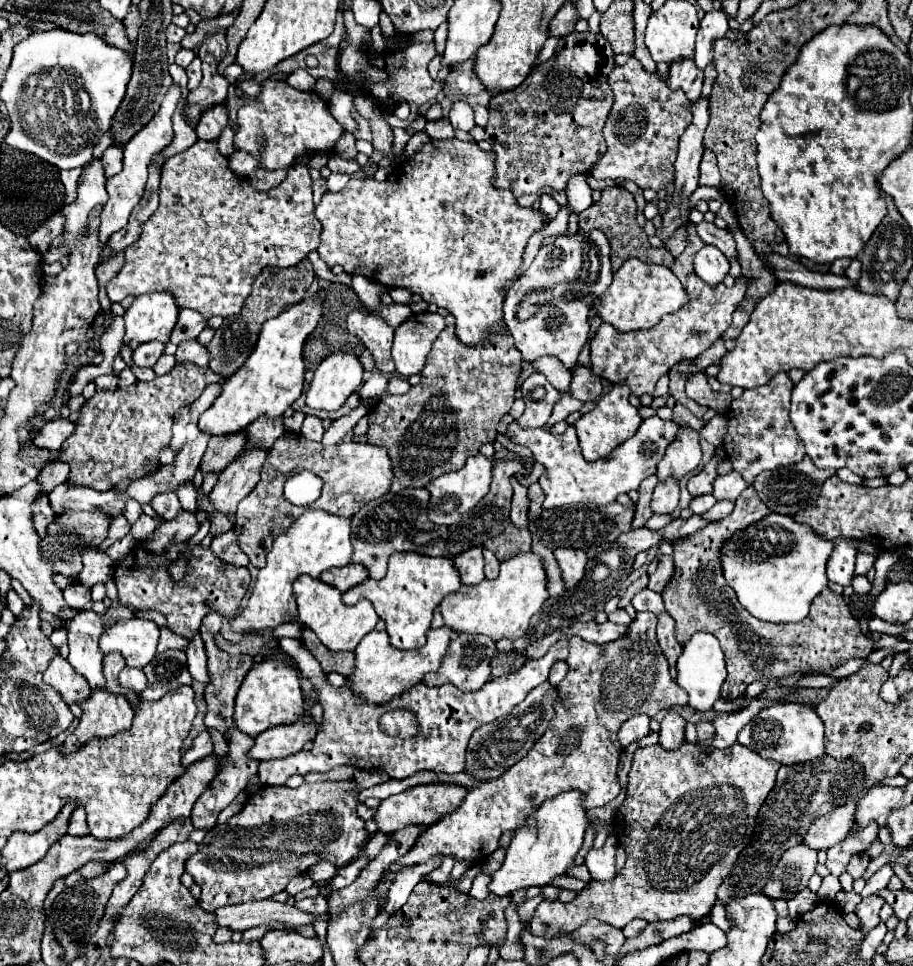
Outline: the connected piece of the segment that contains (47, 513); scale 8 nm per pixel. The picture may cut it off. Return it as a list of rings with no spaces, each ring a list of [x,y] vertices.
[[[39,495],[33,503],[33,525],[39,533],[39,537],[45,537],[45,527],[55,519],[55,513],[49,505],[49,497],[47,495]]]

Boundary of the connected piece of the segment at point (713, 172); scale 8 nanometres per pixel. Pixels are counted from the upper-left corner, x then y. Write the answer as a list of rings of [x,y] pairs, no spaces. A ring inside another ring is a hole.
[[[707,151],[703,153],[703,161],[701,161],[701,179],[699,185],[711,185],[711,187],[719,187],[719,169],[715,163],[715,153]]]

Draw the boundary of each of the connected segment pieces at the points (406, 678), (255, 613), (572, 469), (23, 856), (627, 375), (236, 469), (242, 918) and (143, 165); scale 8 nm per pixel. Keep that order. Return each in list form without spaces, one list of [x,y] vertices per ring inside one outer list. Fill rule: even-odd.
[[[439,627],[439,629],[429,629],[427,631],[427,643],[419,649],[395,649],[389,645],[389,635],[387,631],[371,631],[367,637],[361,639],[359,647],[355,649],[357,657],[357,669],[351,677],[347,677],[347,685],[361,695],[363,699],[371,703],[385,703],[391,701],[395,695],[401,691],[417,685],[427,673],[437,671],[441,667],[443,655],[447,655],[447,647],[451,639],[455,637],[455,631],[449,627]]]
[[[307,509],[295,523],[275,539],[273,549],[267,555],[267,565],[259,569],[257,583],[251,591],[249,603],[241,615],[231,621],[233,631],[255,631],[265,627],[275,627],[289,621],[285,613],[293,613],[293,581],[299,575],[319,577],[325,569],[343,567],[351,563],[351,517],[331,515],[329,511]]]
[[[657,415],[649,417],[641,423],[639,431],[623,445],[619,445],[607,459],[597,459],[593,463],[583,459],[573,425],[569,425],[563,435],[551,435],[545,429],[519,427],[519,423],[513,421],[509,423],[505,437],[509,437],[517,445],[529,447],[535,455],[535,461],[545,465],[545,473],[539,479],[539,485],[545,491],[543,507],[553,509],[553,507],[577,505],[577,503],[609,505],[609,503],[615,503],[617,495],[629,493],[631,489],[639,489],[643,479],[655,473],[657,463],[661,461],[669,443],[675,441],[675,435],[679,433],[679,429],[681,427],[675,421],[663,421]]]
[[[67,803],[59,811],[59,815],[43,829],[39,829],[35,833],[11,835],[7,845],[1,849],[1,855],[7,861],[7,871],[13,873],[13,871],[31,867],[33,863],[39,863],[39,859],[43,859],[47,849],[67,833],[69,815],[73,813],[73,809],[75,809],[75,803]]]
[[[689,273],[687,277],[687,305],[679,311],[663,315],[663,319],[651,329],[617,333],[611,325],[601,323],[591,339],[591,363],[599,377],[609,379],[611,383],[627,383],[631,393],[641,397],[645,393],[653,393],[655,383],[661,375],[665,375],[675,363],[683,359],[695,359],[705,349],[709,349],[731,325],[731,315],[737,305],[743,301],[749,279],[745,275],[737,277],[733,285],[719,283],[709,287],[699,279],[699,275]]]
[[[255,447],[255,451],[243,451],[229,467],[221,471],[219,481],[211,491],[211,501],[215,505],[211,533],[219,535],[235,525],[237,503],[253,491],[269,455],[271,453],[263,451],[263,447]]]
[[[273,899],[219,907],[215,911],[215,915],[217,915],[219,927],[229,927],[233,931],[245,931],[255,925],[269,925],[273,929],[291,931],[293,927],[309,925],[313,921],[313,917],[309,913],[305,913],[297,907],[291,907],[287,903],[273,901]],[[279,923],[283,923],[285,927],[279,927]]]
[[[171,83],[167,89],[167,95],[159,107],[159,111],[153,115],[153,119],[139,131],[135,133],[135,137],[131,137],[131,141],[123,147],[123,169],[121,173],[117,173],[115,177],[109,177],[105,187],[109,193],[109,201],[101,211],[101,225],[99,225],[99,241],[101,241],[101,249],[107,251],[109,249],[109,237],[119,231],[123,225],[127,225],[129,213],[131,209],[139,203],[139,195],[143,195],[143,185],[147,181],[147,167],[153,159],[153,155],[157,155],[161,149],[165,149],[167,145],[171,145],[175,133],[173,133],[173,113],[177,109],[177,103],[181,101],[181,87],[177,83]]]

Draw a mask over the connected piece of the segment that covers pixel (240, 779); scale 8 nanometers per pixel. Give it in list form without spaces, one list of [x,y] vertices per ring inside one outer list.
[[[231,727],[231,731],[227,731],[227,745],[229,745],[229,753],[223,757],[217,757],[217,775],[211,781],[211,785],[203,791],[203,795],[197,799],[193,813],[191,813],[191,821],[195,825],[195,829],[211,829],[217,821],[217,815],[221,809],[225,809],[249,783],[251,777],[257,775],[259,769],[259,761],[251,759],[247,755],[247,751],[253,747],[253,739],[249,735],[243,735],[243,731],[239,731],[237,727]]]

